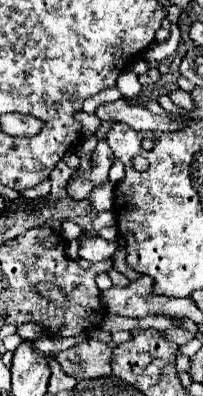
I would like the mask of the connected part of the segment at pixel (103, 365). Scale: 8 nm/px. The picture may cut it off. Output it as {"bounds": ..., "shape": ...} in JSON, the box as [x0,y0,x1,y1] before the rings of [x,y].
{"bounds":[55,340,113,380],"shape":[[[87,340],[69,350],[63,350],[55,356],[63,372],[75,380],[99,378],[111,374],[111,354],[113,348],[99,340]]]}

